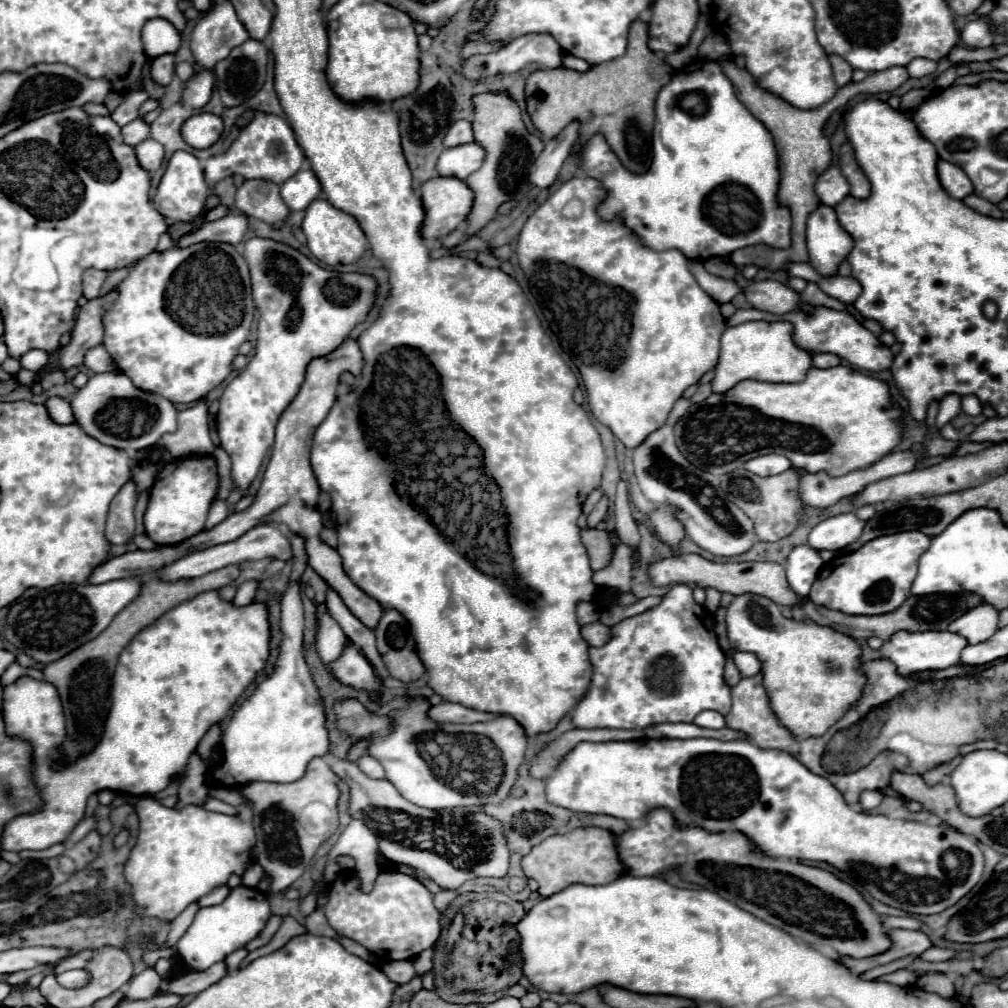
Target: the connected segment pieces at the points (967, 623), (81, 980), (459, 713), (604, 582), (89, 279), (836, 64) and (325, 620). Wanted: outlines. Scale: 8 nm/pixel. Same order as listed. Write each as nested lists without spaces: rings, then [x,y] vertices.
[[[988,603],[970,609],[966,615],[958,617],[948,627],[948,631],[962,635],[968,641],[968,645],[976,645],[990,639],[996,633],[996,629],[998,629],[998,611]]]
[[[74,969],[74,971],[64,971],[60,975],[56,975],[56,981],[62,985],[62,987],[68,987],[68,989],[78,989],[78,987],[84,987],[88,983],[88,973],[84,969]]]
[[[440,703],[430,709],[430,717],[438,723],[478,723],[478,721],[490,721],[496,717],[496,713],[482,713],[470,707],[464,707],[460,703]]]
[[[618,543],[616,545],[616,553],[614,553],[614,559],[612,563],[602,569],[602,571],[596,571],[594,573],[594,583],[597,587],[615,588],[621,592],[625,592],[625,586],[632,584],[632,549],[626,545],[626,543]]]
[[[86,269],[82,275],[82,289],[84,289],[84,297],[86,299],[94,299],[106,279],[106,271],[98,271],[98,269]]]
[[[830,55],[830,63],[832,63],[832,71],[834,71],[834,79],[838,87],[844,87],[852,81],[852,67],[840,57],[840,55]]]
[[[316,605],[318,617],[318,633],[316,633],[316,651],[324,665],[332,665],[340,659],[342,651],[350,645],[350,639],[344,635],[340,625],[328,615],[326,605]]]

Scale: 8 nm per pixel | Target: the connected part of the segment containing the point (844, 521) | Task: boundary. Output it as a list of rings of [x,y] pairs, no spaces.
[[[854,513],[828,517],[810,531],[806,543],[816,551],[822,551],[822,549],[838,551],[854,543],[860,537],[862,527],[864,527],[864,521],[860,521]]]

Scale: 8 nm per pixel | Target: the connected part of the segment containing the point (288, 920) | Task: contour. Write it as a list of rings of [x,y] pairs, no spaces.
[[[284,917],[282,925],[280,925],[280,929],[276,931],[276,935],[272,937],[272,941],[270,941],[268,945],[256,949],[256,951],[250,951],[246,963],[248,963],[248,961],[254,961],[254,959],[258,959],[258,957],[262,957],[262,955],[268,955],[268,953],[272,953],[272,951],[278,951],[278,949],[284,947],[292,937],[302,935],[302,933],[306,933],[306,929],[304,929],[294,917]]]

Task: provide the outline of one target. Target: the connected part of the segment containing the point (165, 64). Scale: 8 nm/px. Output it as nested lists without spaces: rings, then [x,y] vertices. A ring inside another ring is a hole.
[[[160,55],[156,59],[152,59],[152,67],[150,67],[150,73],[152,73],[152,79],[160,85],[168,85],[172,75],[174,75],[174,55]]]

